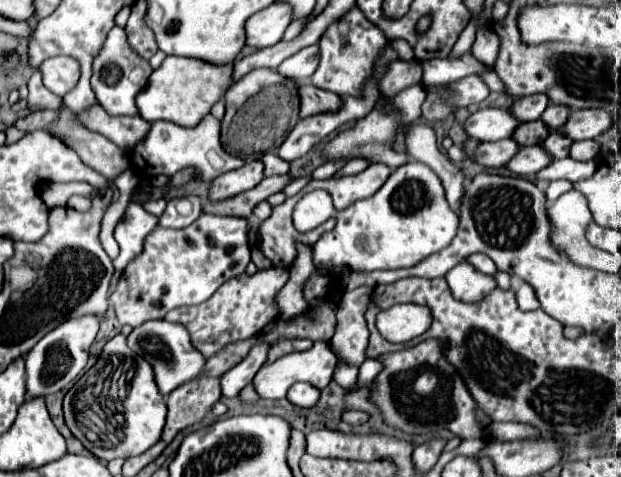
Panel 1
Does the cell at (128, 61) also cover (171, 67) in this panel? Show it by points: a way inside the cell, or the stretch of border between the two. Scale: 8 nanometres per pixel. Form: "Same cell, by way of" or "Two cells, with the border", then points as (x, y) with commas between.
Two cells, with the border (141, 116), (136, 106), (136, 98), (148, 85), (148, 78), (152, 75), (153, 70)

